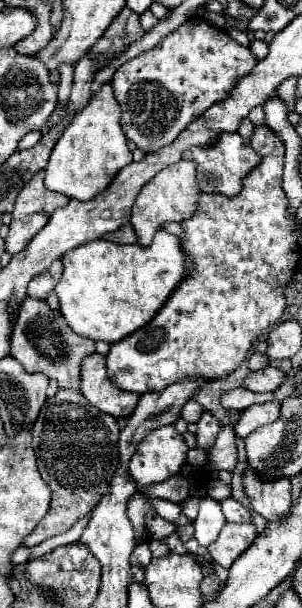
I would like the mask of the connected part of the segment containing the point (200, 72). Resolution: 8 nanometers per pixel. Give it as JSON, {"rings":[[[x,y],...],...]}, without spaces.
{"rings":[[[184,22],[176,32],[168,34],[164,42],[160,42],[156,48],[128,60],[116,70],[112,78],[112,90],[122,108],[120,124],[126,138],[132,140],[146,154],[172,144],[192,120],[202,116],[202,112],[206,112],[210,106],[226,100],[238,80],[246,76],[256,66],[256,62],[256,56],[246,46],[236,44],[224,30],[216,30],[210,24],[204,24],[202,30],[196,30],[192,22]]]}

